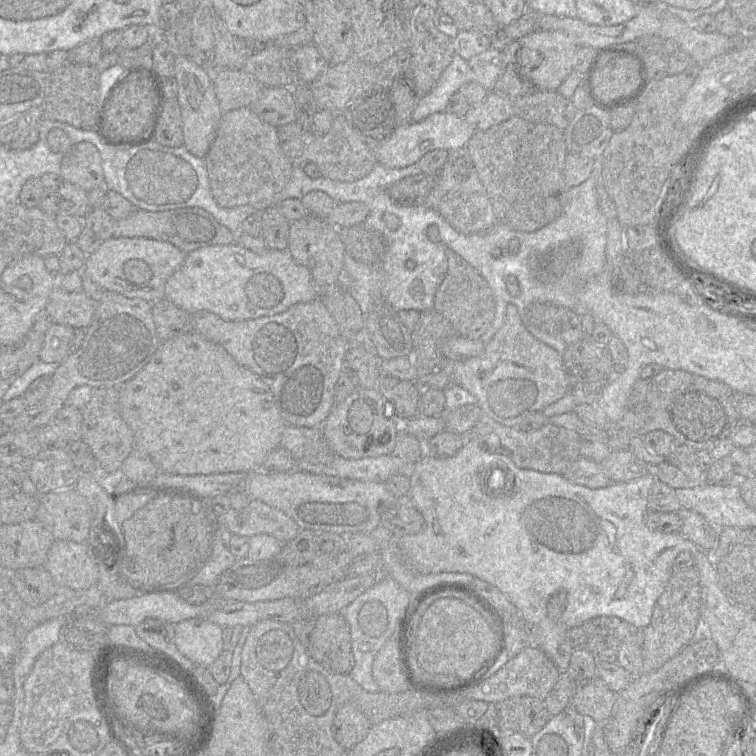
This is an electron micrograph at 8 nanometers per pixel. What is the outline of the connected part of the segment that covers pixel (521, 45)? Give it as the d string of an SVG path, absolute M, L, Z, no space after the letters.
M537 29L517 40L517 70L530 81L536 89L554 90L574 71L577 43L560 31Z

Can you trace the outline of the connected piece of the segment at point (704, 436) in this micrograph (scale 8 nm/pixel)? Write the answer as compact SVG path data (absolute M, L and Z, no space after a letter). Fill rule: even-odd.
M663 368L659 373L657 373L654 376L648 377L648 378L640 378L635 382L634 386L632 387L630 394L628 396L624 414L622 419L619 422L619 426L621 429L625 429L629 431L632 436L643 436L647 434L650 431L654 430L662 430L668 434L670 434L676 443L680 444L686 444L687 446L697 450L709 450L711 447L713 447L716 443L725 440L729 437L732 430L734 429L736 423L741 419L738 411L737 411L737 403L739 400L739 395L745 395L741 393L737 393L733 388L728 386L727 384L717 381L705 378L703 376L681 370L681 369L670 369L670 368Z

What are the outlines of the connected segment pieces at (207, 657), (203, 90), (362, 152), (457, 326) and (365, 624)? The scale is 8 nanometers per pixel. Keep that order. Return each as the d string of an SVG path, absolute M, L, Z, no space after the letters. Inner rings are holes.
M191 618L175 624L175 643L196 666L209 667L224 650L222 627L207 618Z
M178 55L174 60L174 76L178 84L177 102L182 117L183 146L194 156L204 158L223 114L215 94L212 70L198 66L185 55Z
M335 113L327 134L316 136L296 123L277 127L279 143L293 167L302 168L308 162L315 163L322 176L337 181L355 181L366 176L377 163L379 142L353 129L342 113Z
M445 249L448 270L434 298L434 310L443 315L455 333L468 339L479 339L492 323L495 315L495 298L485 278L452 250Z
M382 575L374 586L366 590L339 612L348 622L351 632L354 667L349 675L367 692L377 693L380 691L378 684L373 678L373 662L386 641L393 635L396 635L399 620L411 596L408 591L391 577Z

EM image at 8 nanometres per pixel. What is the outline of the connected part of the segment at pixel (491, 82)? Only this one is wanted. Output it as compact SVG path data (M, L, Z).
M489 48L468 60L467 81L477 82L488 91L493 91L502 73L501 51Z

